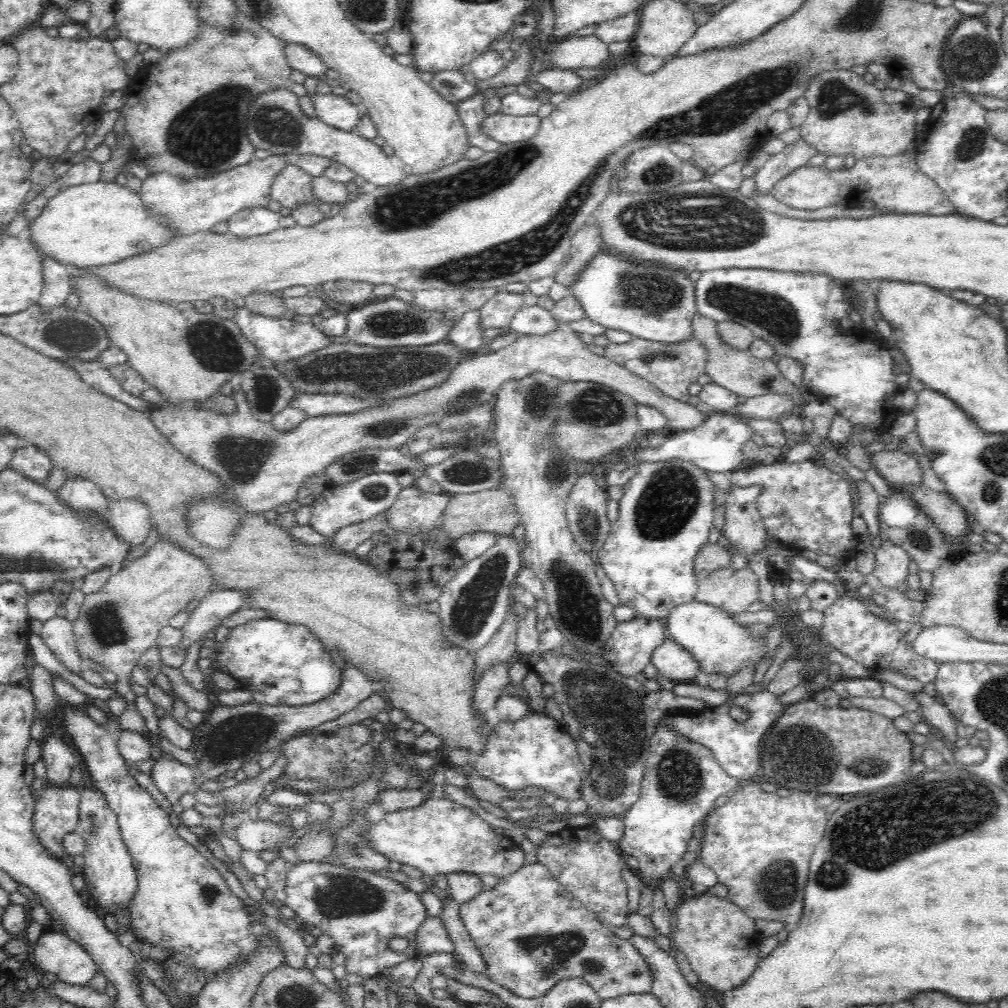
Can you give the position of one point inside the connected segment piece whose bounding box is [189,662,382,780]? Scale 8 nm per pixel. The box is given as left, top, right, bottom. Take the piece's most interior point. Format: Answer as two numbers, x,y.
230,736

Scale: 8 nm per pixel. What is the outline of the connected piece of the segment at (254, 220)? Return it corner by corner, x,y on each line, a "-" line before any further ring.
268,207
241,210
227,220
228,230
240,238
262,237
281,227
280,217

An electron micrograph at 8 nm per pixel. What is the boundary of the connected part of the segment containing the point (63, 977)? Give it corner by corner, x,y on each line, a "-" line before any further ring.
44,929
35,945
32,956
36,969
55,974
62,982
88,986
99,971
88,952
60,931

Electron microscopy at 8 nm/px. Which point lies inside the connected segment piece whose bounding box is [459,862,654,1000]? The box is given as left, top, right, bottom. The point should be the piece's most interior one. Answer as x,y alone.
531,933

